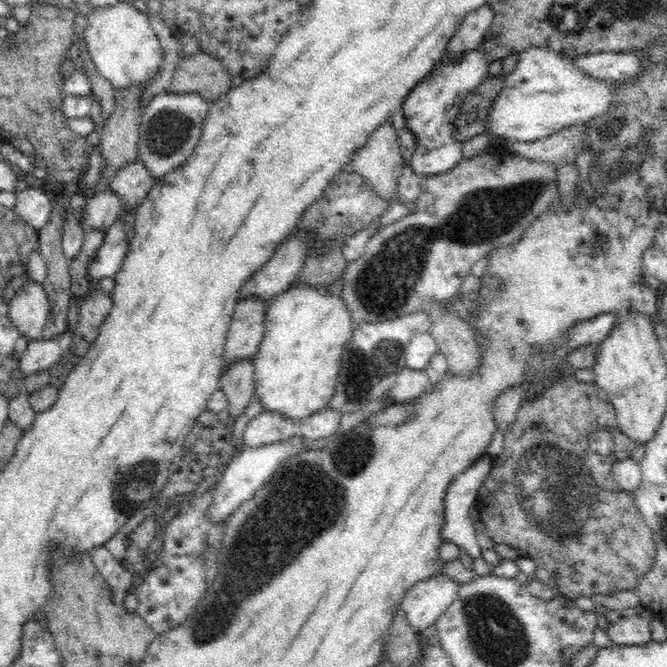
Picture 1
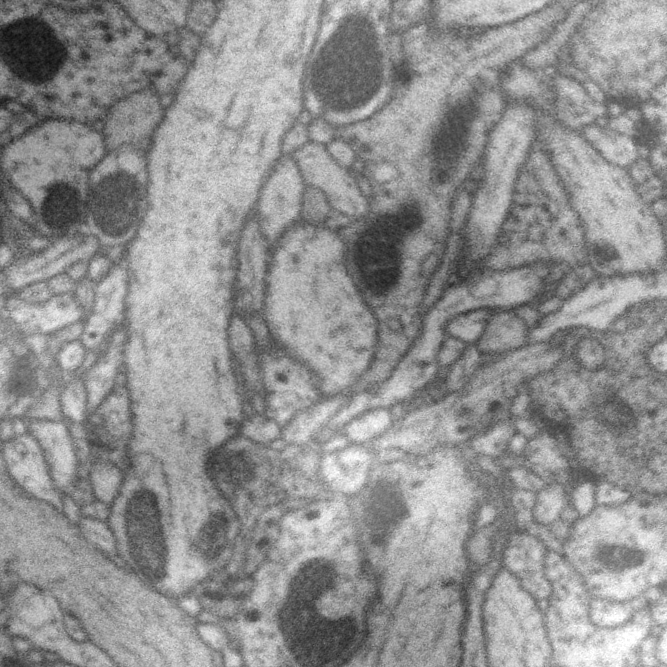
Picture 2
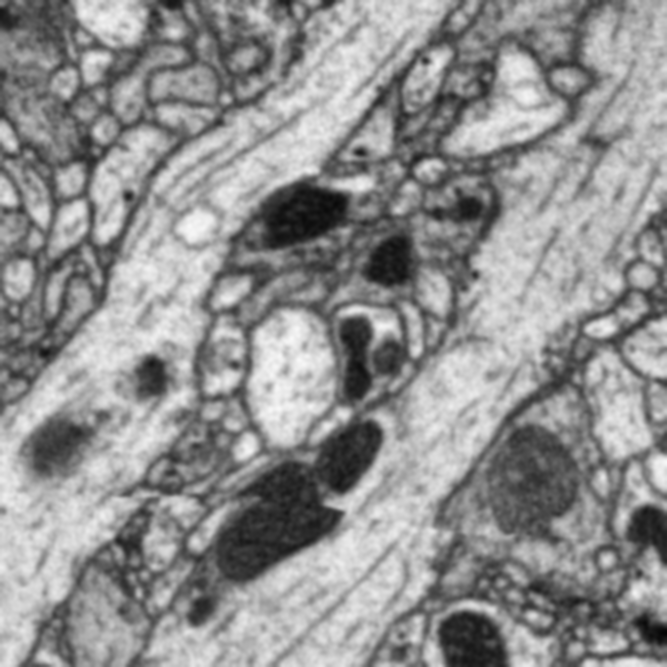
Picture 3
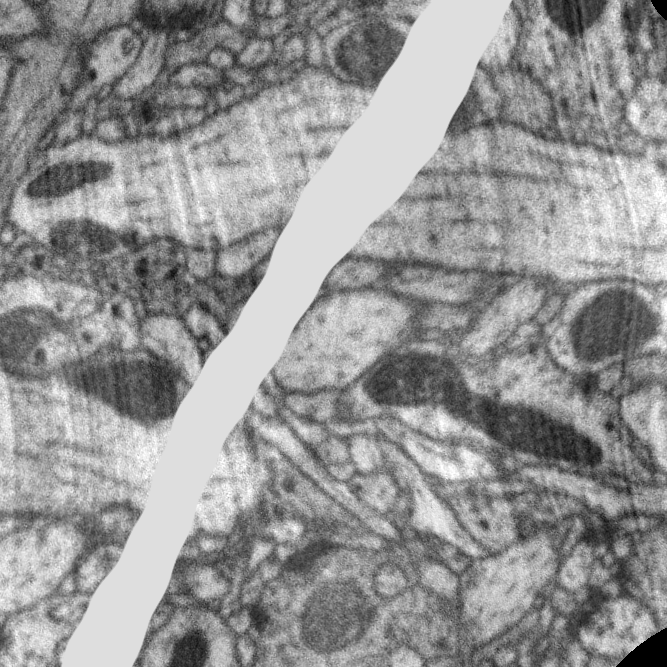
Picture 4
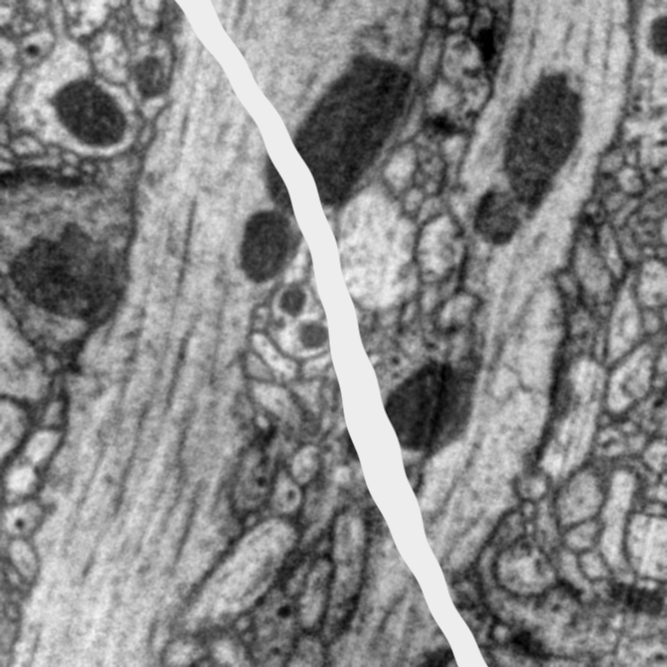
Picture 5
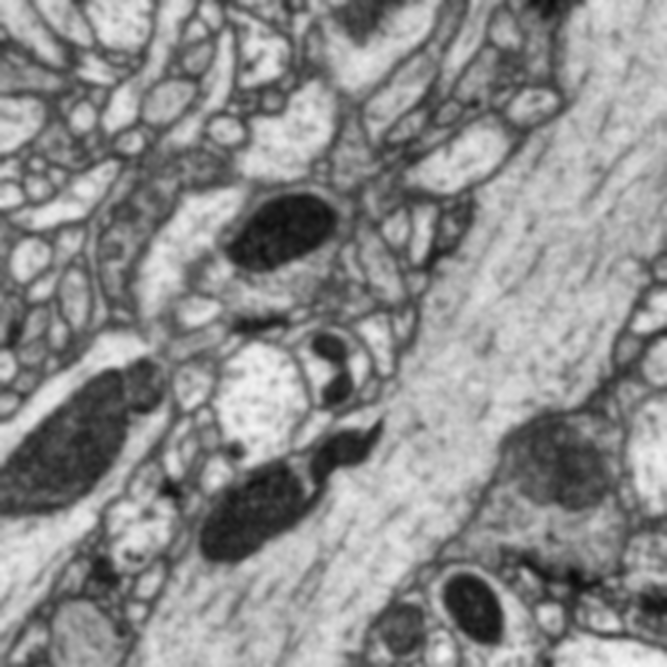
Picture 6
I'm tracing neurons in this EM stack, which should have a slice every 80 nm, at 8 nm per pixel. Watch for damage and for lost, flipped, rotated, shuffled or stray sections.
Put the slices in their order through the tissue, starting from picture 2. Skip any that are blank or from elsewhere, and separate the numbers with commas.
2, 4, 1, 3, 5, 6

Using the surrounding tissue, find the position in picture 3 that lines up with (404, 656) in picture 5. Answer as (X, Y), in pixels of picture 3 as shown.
(359, 15)

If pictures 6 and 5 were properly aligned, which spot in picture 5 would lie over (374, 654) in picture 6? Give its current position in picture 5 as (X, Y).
(168, 34)

